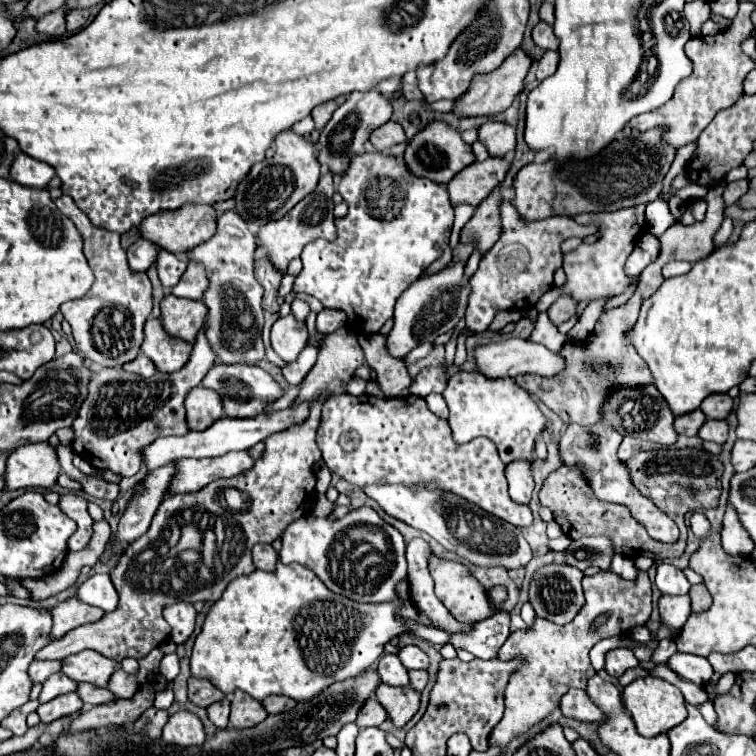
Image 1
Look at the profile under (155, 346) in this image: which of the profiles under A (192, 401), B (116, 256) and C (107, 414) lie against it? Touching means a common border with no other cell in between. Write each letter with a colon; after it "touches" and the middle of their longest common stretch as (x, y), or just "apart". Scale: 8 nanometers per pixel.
A: apart
B: touches (143, 334)
C: touches (181, 367)

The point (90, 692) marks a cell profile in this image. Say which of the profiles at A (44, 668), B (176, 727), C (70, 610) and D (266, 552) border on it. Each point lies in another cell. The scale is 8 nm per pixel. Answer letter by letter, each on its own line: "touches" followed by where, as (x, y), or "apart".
A: apart
B: apart
C: apart
D: apart

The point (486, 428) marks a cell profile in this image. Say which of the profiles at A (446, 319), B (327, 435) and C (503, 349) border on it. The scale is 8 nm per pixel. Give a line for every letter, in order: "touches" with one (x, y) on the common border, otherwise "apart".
A: apart
B: touches (476, 438)
C: touches (492, 378)

